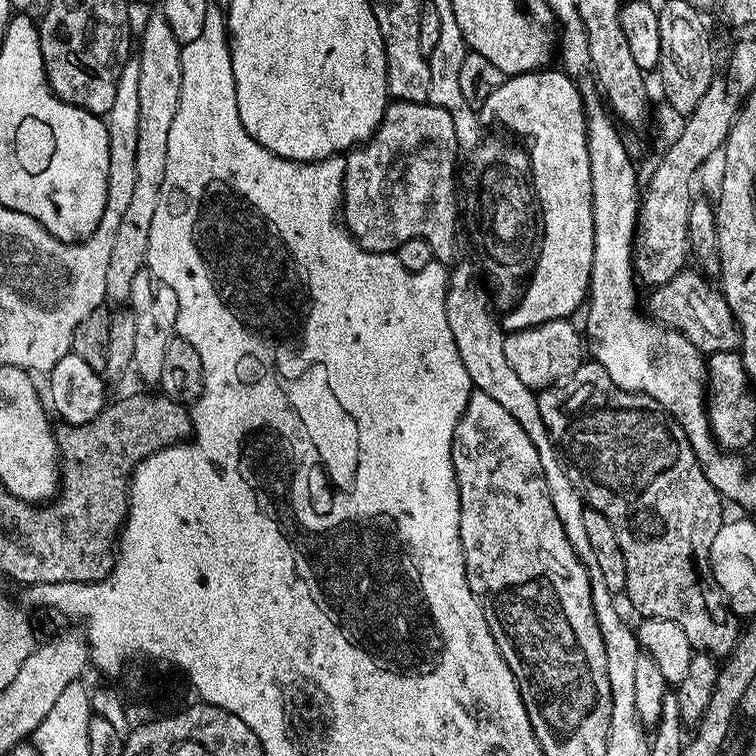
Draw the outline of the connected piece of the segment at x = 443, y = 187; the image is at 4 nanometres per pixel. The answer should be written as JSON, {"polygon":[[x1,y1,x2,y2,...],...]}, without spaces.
{"polygon":[[392,100,388,109,384,111,382,122,378,130,365,144,359,148,353,148,347,153,344,161,344,199,342,201,342,223,348,233,357,244,363,246,368,252,390,252,395,253,402,242,410,242,410,238,422,238,430,246,433,257,439,263,448,266,457,259,456,255,456,232,458,236,458,208,456,212,456,188,458,192,458,176,456,180,456,156,460,152,458,138,454,138,454,122,450,114,433,104,415,104,405,100]]}

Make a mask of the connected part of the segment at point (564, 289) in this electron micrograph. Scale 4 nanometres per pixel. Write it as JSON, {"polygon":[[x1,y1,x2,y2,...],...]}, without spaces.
{"polygon":[[541,70,538,72,523,72,517,76,509,76,486,98,486,102,478,109,480,118,487,120,504,120,504,124,512,124,516,132,524,132,524,136,532,136,532,160,536,160,536,188,540,188,540,196,544,196,544,212,548,212,548,240,544,240,544,260,540,260,540,272,536,272,536,280,532,280,532,292,528,292,528,300,520,304,520,309,512,312,509,322,505,326,505,333,521,332,535,324,545,324,551,320,566,320,573,312,578,311,585,303,588,294,588,283,592,273,594,262,594,214,592,213,592,175,590,174,590,154,588,153,588,117,584,115,584,98,580,94,579,87,575,80,571,80,564,71]]}

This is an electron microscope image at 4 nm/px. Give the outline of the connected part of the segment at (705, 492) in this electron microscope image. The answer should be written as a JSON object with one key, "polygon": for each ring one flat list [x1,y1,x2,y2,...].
{"polygon":[[582,362,578,366,578,370,574,370,574,374,570,374,565,380,559,380,556,384,543,389,537,395,536,401,538,402,538,410,542,414,542,422,546,422,546,430,552,435,552,441,556,443,563,459,570,465,572,481,579,488,585,505,601,512,606,518,606,522,610,522,610,526,614,526,614,538,618,538,622,558,626,558,626,586,624,592,626,597,628,596,629,602,632,603,633,610,641,612,639,615,644,618,666,618,670,622,678,622,678,626,682,626,686,638,690,638,690,646,696,652,715,653,717,651,715,648,719,644,724,647,724,650,731,649,732,645,736,643,738,628,735,628,732,624,719,624,716,621,716,612,712,609,712,600,704,593,704,584,700,581,699,574,696,573,705,571,708,555,710,554,710,545,714,542,714,534,718,534,718,530,724,525,726,519,723,508,725,505,722,503,720,492,714,490,714,486,710,486,710,482,700,466,700,460,690,446,683,426,669,412,665,412,663,408,660,408,658,402,654,402,654,398,643,396,640,392,627,392,619,388,614,382,614,378,610,378,610,374,606,374,606,370,602,370,602,366,595,362]]}

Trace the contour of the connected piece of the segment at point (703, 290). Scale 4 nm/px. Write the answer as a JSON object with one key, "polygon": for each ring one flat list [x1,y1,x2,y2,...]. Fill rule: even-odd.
{"polygon":[[685,270,670,282,659,285,648,300,647,311,666,328,676,332,691,333,691,328,700,335,699,343,705,353,735,352,740,347,740,330,732,317,730,306,724,300,724,293,714,286,709,277,699,271]]}

